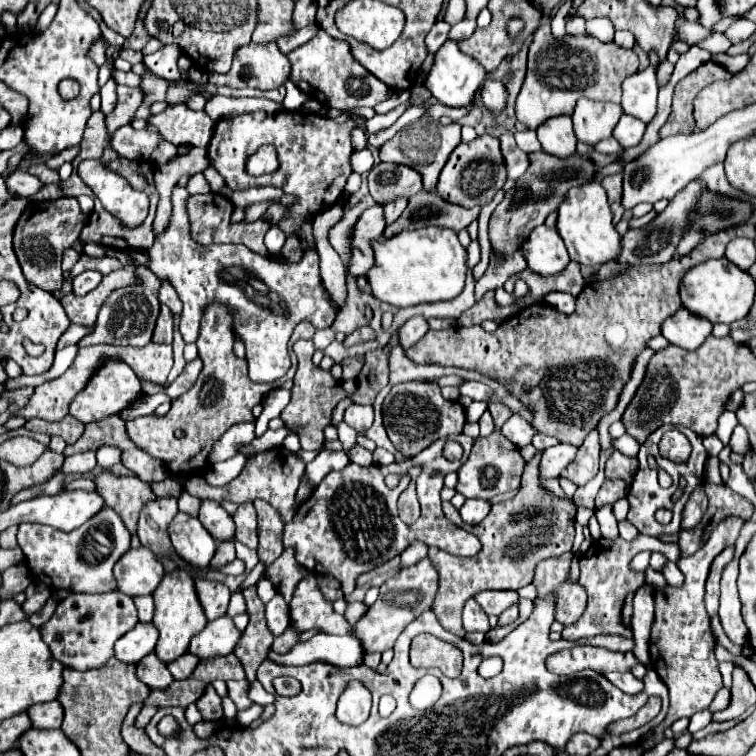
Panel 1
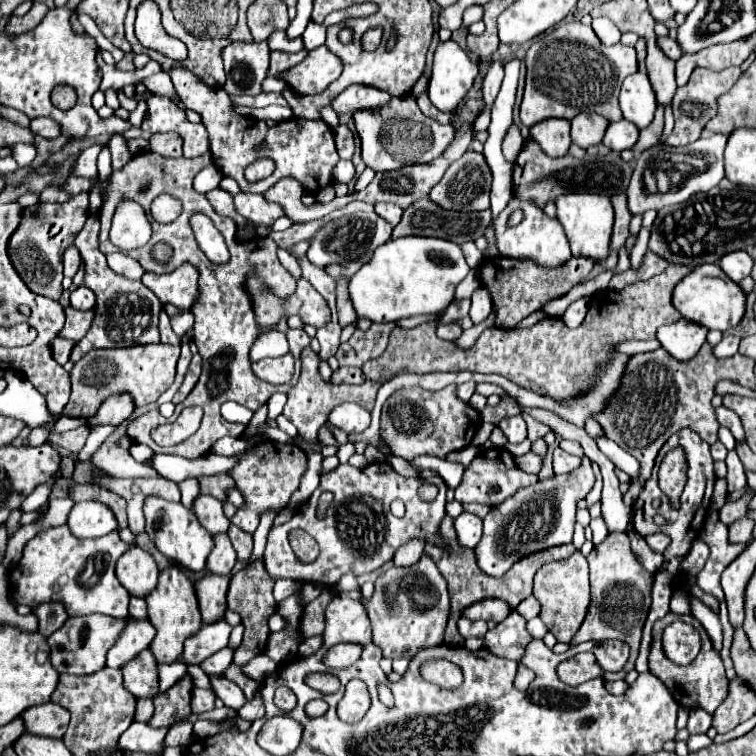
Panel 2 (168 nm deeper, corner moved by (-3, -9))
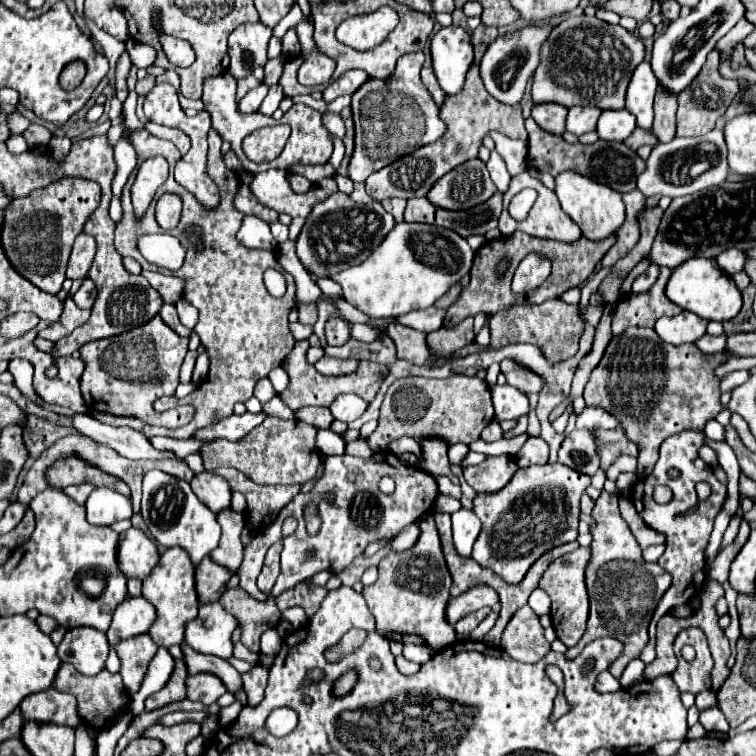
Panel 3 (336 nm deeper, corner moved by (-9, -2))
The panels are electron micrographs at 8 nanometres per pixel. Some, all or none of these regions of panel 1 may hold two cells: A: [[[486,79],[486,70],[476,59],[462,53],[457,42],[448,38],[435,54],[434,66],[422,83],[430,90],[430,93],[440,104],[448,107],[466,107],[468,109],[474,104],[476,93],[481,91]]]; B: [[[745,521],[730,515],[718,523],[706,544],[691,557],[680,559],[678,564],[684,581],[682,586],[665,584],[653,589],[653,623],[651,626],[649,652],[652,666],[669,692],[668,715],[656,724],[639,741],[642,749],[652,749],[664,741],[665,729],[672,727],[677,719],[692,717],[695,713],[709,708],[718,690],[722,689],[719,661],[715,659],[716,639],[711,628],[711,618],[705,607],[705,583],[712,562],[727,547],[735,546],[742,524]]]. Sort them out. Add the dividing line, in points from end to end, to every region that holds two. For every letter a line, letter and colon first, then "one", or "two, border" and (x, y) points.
A: one
B: one

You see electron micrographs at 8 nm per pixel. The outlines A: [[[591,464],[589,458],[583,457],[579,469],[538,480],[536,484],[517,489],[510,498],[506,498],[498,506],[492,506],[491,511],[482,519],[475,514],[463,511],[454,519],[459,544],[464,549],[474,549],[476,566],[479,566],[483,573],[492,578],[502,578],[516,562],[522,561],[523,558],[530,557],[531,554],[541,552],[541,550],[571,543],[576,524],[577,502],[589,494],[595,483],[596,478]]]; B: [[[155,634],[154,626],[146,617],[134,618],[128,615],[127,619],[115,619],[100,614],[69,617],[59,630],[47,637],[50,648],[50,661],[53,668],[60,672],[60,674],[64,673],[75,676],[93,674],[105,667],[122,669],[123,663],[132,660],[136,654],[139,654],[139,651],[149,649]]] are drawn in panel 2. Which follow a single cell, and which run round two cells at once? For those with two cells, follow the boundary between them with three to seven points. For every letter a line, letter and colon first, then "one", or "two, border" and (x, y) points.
A: two, border (482, 519), (479, 541), (474, 548)
B: two, border (126, 619), (115, 641), (105, 654), (106, 666)

